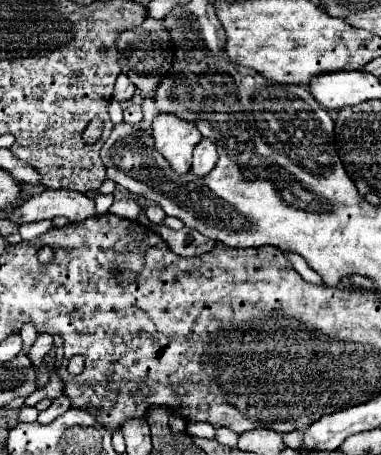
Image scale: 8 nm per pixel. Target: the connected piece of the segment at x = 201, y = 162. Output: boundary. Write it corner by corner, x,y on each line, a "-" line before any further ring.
202,139
196,147
194,147
194,161
192,161
192,171
196,175
206,175
214,169
214,165
218,163
218,151
216,151
216,143
212,139

